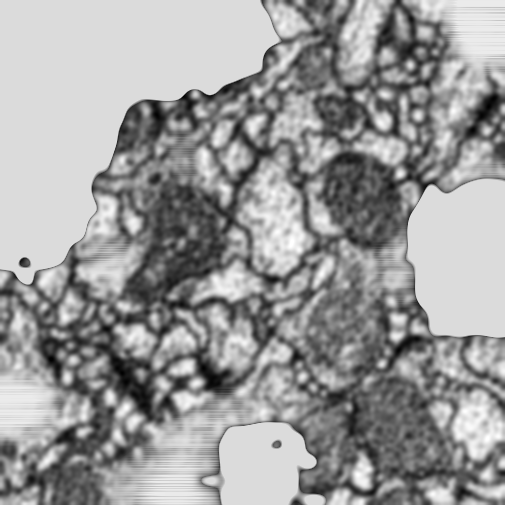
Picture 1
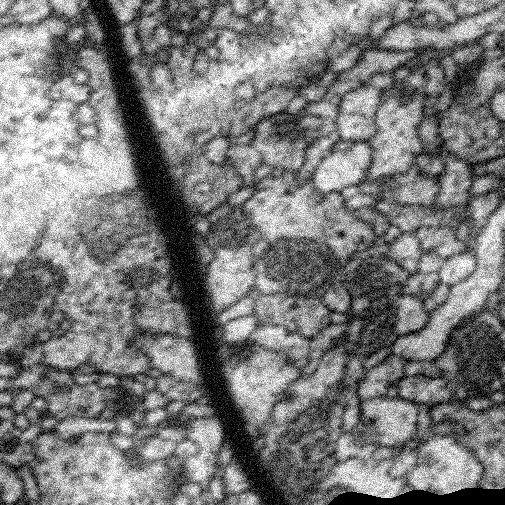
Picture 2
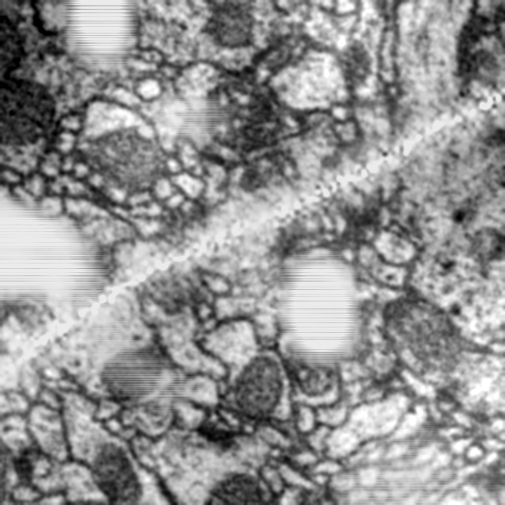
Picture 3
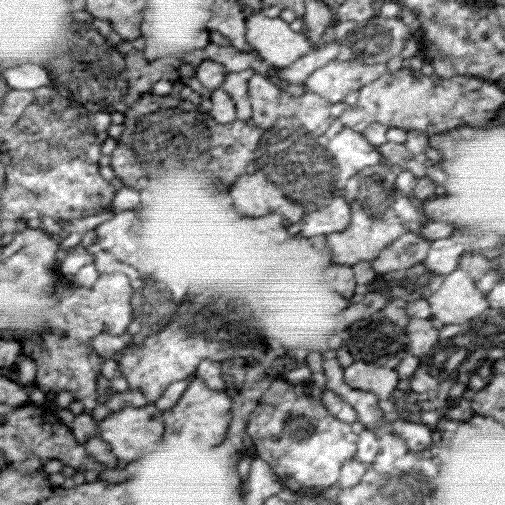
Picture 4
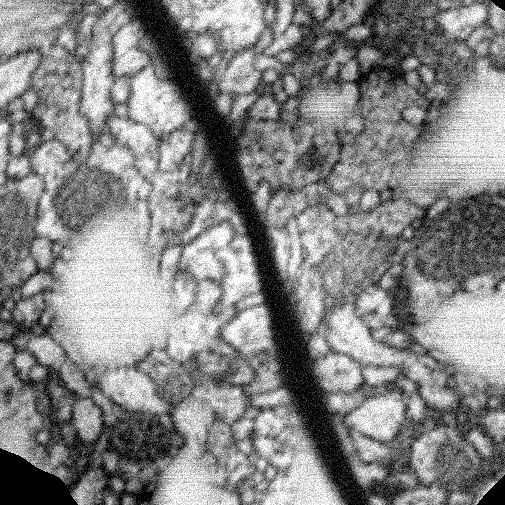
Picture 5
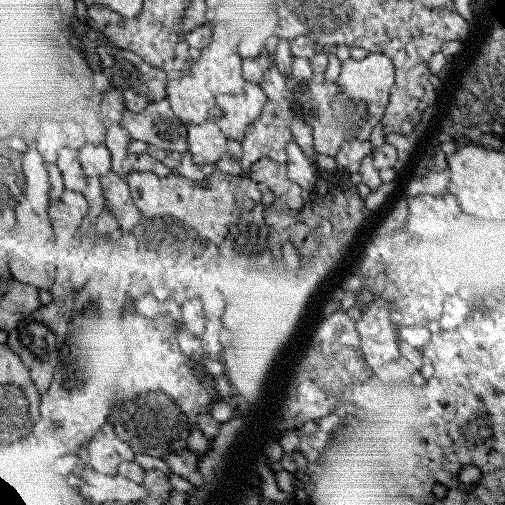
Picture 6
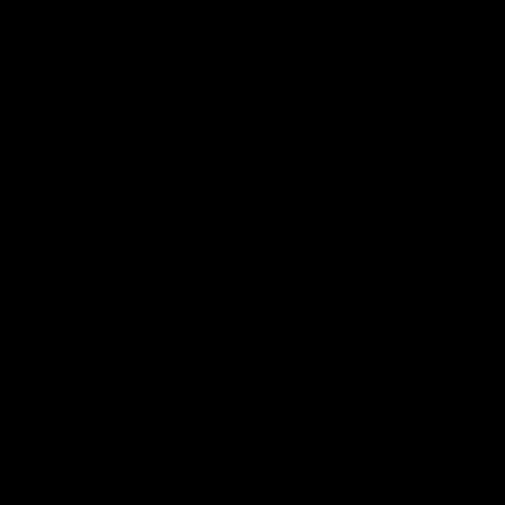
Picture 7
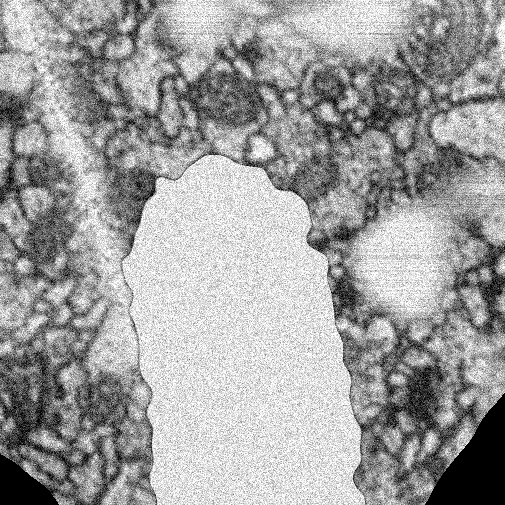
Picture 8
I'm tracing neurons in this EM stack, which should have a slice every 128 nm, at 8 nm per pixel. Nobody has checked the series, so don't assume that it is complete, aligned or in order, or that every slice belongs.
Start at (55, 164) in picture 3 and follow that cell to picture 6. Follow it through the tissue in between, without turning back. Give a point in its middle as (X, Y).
(304, 47)

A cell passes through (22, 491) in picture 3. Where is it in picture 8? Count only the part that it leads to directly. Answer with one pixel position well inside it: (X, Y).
(7, 252)

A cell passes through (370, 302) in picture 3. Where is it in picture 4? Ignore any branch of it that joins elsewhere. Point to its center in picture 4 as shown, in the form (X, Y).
(52, 325)

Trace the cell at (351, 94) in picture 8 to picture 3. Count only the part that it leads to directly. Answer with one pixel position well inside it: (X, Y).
(190, 158)

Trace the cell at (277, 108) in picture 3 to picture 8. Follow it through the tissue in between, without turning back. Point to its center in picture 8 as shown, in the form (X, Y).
(389, 88)

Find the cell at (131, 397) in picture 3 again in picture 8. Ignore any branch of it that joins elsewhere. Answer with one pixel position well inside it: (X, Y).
(150, 173)

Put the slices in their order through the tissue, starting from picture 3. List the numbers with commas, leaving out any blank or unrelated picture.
3, 6, 2, 8, 4, 1, 5

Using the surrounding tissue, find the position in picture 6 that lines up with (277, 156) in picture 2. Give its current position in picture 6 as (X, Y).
(270, 174)

